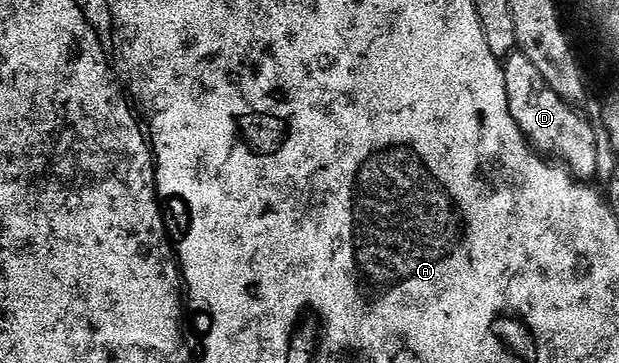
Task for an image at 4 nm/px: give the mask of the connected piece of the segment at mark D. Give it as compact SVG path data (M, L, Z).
M519 51L513 52L504 58L503 68L509 110L526 141L542 157L564 166L576 180L582 183L592 182L592 177L601 165L601 157L597 154L597 133L593 130L592 123L584 121L574 106L555 95L551 87L547 87L547 79L539 75L535 63L531 63L527 55Z

